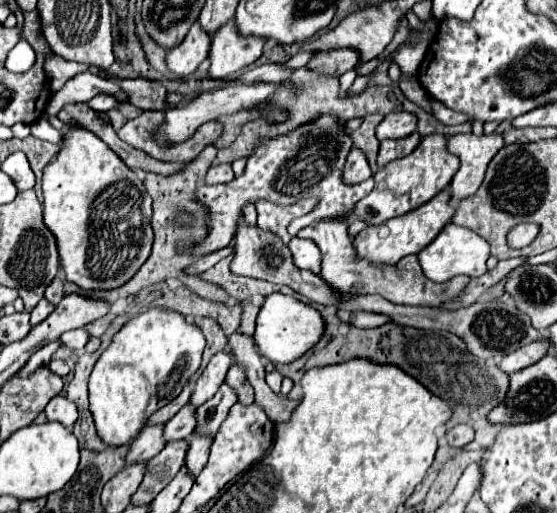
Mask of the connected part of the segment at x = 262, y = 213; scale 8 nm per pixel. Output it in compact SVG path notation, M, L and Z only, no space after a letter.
M303 198L291 206L279 206L269 200L257 200L257 204L255 204L257 206L257 224L265 230L277 232L277 236L281 236L287 244L293 238L287 232L287 226L291 224L291 220L297 216L309 214L317 206L317 202L319 202L317 198Z

